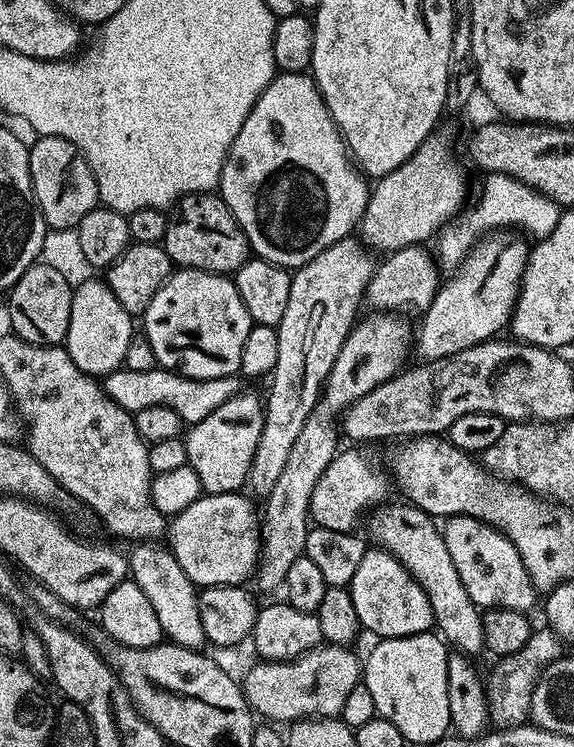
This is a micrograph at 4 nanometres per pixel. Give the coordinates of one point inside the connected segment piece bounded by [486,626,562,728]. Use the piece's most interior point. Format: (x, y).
(510, 682)

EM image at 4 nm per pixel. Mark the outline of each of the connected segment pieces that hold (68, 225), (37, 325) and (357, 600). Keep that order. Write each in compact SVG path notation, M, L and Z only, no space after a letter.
M41 136L29 147L30 178L36 204L49 229L75 229L90 210L97 207L100 191L84 155L61 136Z
M43 262L31 264L6 296L11 331L31 344L63 345L68 339L72 289L56 266Z
M372 546L365 551L352 579L350 591L354 598L354 610L358 610L361 629L369 628L376 638L413 636L433 627L430 602L422 586L408 573L406 566L398 562L398 558L382 548Z

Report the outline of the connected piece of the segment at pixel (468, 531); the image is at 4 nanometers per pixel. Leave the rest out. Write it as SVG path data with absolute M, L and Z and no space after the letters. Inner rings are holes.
M449 516L443 521L442 531L454 570L458 570L458 578L462 578L462 586L466 586L466 594L470 594L477 608L505 608L531 613L538 593L508 535L473 516Z

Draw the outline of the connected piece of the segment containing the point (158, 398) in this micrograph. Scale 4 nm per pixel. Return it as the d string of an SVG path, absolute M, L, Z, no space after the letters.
M121 366L109 376L103 377L102 387L109 398L122 406L122 410L135 414L138 410L146 410L146 406L170 406L176 411L178 418L184 420L185 425L191 426L202 422L202 418L218 410L222 402L241 391L242 384L239 382L241 383L236 376L195 380L159 366L141 372Z

